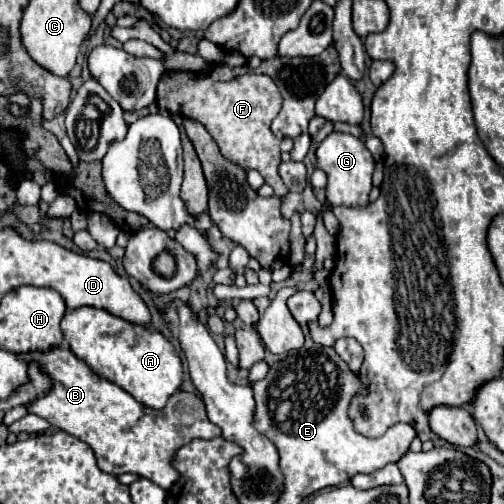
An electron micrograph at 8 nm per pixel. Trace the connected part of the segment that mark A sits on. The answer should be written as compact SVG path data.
M92 306L66 312L60 328L70 350L80 360L84 360L94 374L114 382L148 408L162 410L166 400L182 384L182 362L174 346L156 330L126 322L106 310Z

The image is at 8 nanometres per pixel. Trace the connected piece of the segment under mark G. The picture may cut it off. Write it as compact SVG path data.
M332 132L324 138L324 142L316 150L318 168L328 174L326 184L326 198L332 206L362 206L368 204L368 194L372 190L372 172L374 172L374 158L364 146L364 142L352 134Z

